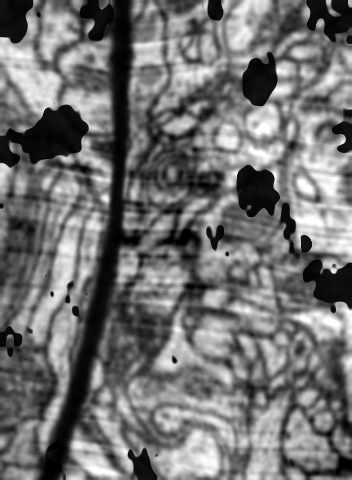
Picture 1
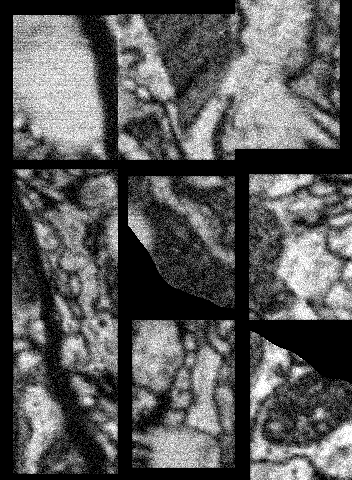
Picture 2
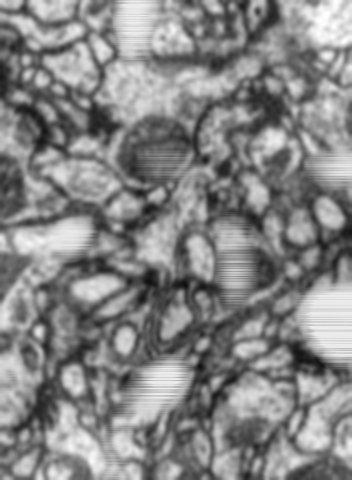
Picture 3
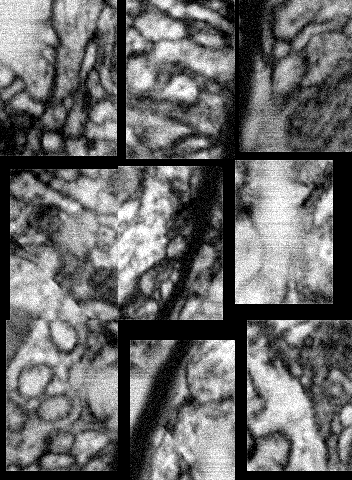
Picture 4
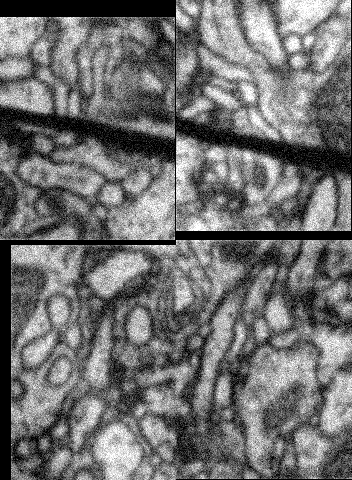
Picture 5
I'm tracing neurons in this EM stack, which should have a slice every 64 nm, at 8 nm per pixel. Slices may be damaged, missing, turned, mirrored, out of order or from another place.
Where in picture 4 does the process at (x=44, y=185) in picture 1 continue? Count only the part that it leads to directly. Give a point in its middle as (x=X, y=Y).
(x=296, y=338)

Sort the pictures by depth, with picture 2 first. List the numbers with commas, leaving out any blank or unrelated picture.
2, 3, 5, 4, 1

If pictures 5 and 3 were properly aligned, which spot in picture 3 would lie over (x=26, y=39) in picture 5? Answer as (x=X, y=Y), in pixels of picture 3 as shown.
(x=73, y=1)

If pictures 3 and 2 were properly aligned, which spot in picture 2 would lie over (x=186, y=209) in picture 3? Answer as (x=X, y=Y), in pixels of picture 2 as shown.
(x=76, y=257)

